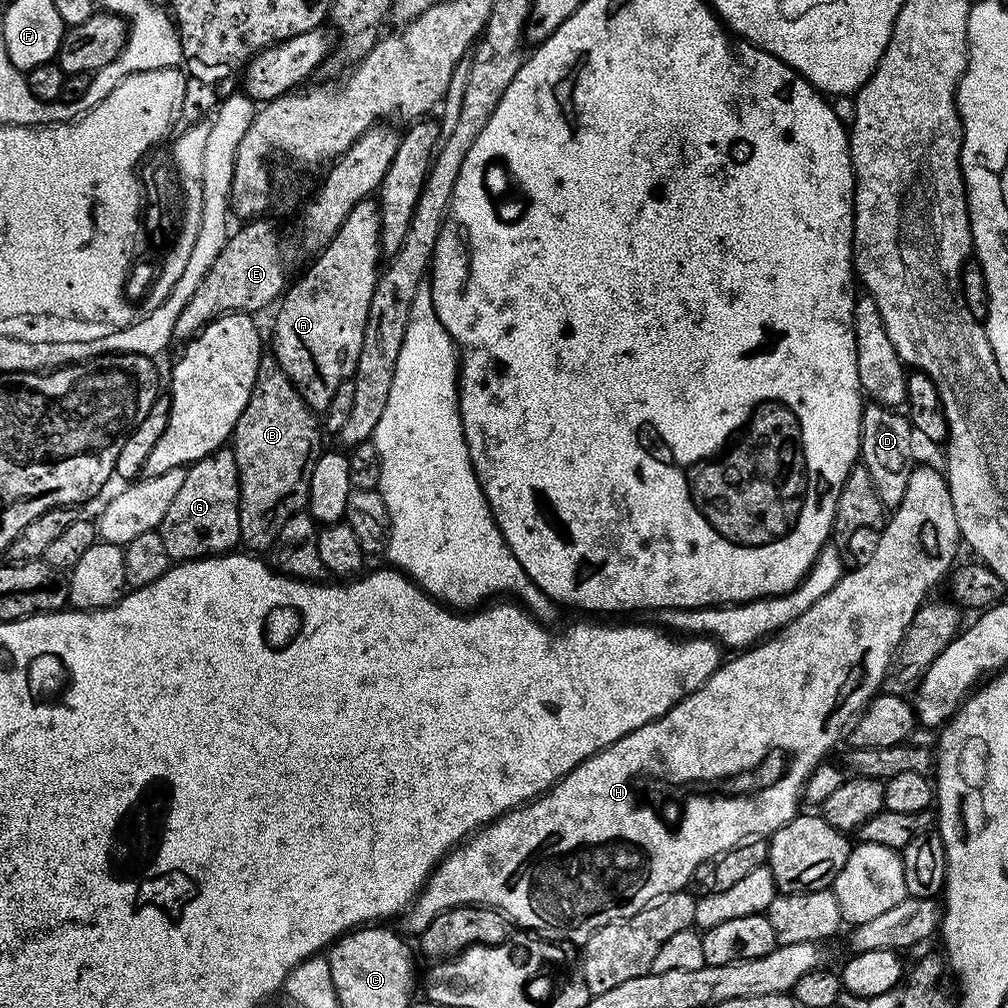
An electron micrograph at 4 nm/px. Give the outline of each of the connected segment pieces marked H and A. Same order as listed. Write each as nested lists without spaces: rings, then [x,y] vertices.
[[[928,464],[922,465],[921,468],[920,465],[913,467],[910,483],[906,486],[906,494],[902,497],[902,502],[887,517],[884,529],[879,534],[878,546],[874,546],[874,554],[870,554],[868,560],[857,563],[853,567],[856,568],[853,572],[852,569],[845,571],[834,586],[834,590],[830,590],[830,594],[825,594],[823,598],[818,598],[818,602],[814,602],[814,606],[810,606],[806,614],[798,614],[794,622],[790,622],[763,642],[733,655],[736,656],[733,660],[725,659],[720,668],[714,670],[714,674],[710,674],[710,678],[701,688],[678,701],[666,714],[662,714],[646,726],[638,726],[638,730],[618,738],[618,742],[606,746],[602,751],[595,752],[590,758],[574,766],[570,774],[566,774],[547,792],[543,792],[528,804],[523,804],[521,808],[510,810],[491,824],[485,824],[480,831],[472,833],[463,844],[456,845],[436,865],[436,869],[428,877],[428,883],[407,909],[409,930],[413,934],[422,933],[438,913],[451,908],[461,908],[467,904],[479,904],[503,912],[513,925],[521,924],[524,928],[545,932],[548,935],[545,937],[556,942],[569,940],[576,946],[583,946],[596,929],[638,914],[638,910],[642,910],[651,900],[662,894],[687,889],[690,881],[697,875],[696,868],[703,869],[723,852],[743,844],[749,838],[771,837],[773,832],[786,826],[786,822],[790,822],[801,811],[806,778],[810,778],[810,774],[818,765],[825,763],[827,756],[824,755],[839,740],[841,743],[852,721],[864,711],[866,705],[872,701],[872,697],[881,691],[884,675],[892,667],[892,657],[903,642],[906,630],[916,617],[917,610],[929,599],[928,591],[940,579],[943,581],[957,563],[956,551],[962,548],[962,541],[958,530],[958,517],[954,514],[954,502],[950,502],[950,490],[945,473],[941,469],[939,472],[938,469],[931,468]]]
[[[372,198],[358,202],[338,234],[319,252],[320,257],[305,270],[304,277],[278,301],[270,352],[306,406],[322,414],[338,386],[356,373],[358,354],[362,354],[366,314],[370,314],[370,298],[374,298],[376,277],[382,271],[379,203]]]

